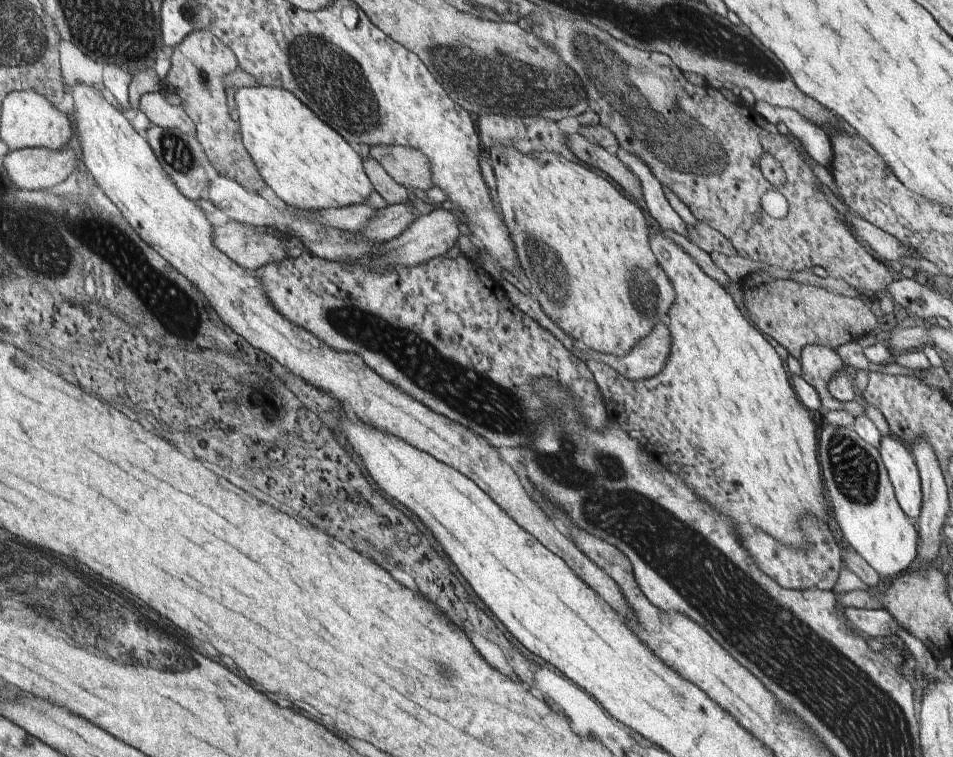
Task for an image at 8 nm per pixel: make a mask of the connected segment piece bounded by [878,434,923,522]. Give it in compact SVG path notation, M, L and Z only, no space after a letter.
M892 434L881 437L878 449L902 510L915 522L921 513L923 494L919 470L911 449L906 448L902 440Z

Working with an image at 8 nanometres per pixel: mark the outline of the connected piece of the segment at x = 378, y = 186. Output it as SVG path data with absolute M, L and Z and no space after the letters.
M372 155L366 156L366 159L363 160L363 167L366 169L376 192L386 200L388 205L408 201L407 188L398 184Z

